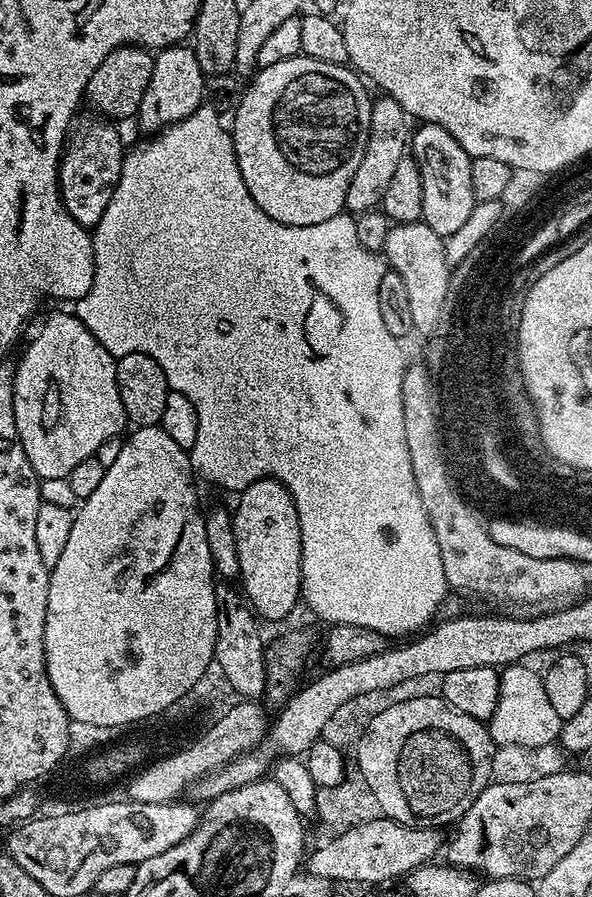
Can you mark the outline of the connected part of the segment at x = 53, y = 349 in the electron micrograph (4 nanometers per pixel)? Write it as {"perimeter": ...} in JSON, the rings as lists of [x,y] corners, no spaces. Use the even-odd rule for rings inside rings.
{"perimeter":[[[71,311],[54,313],[29,342],[28,349],[20,356],[20,365],[15,365],[12,389],[18,438],[37,476],[67,477],[68,471],[78,466],[78,462],[95,456],[98,446],[102,446],[106,438],[123,433],[126,417],[122,398],[118,398],[116,361],[117,357],[110,355],[106,346],[102,346],[102,342],[98,342]]]}

